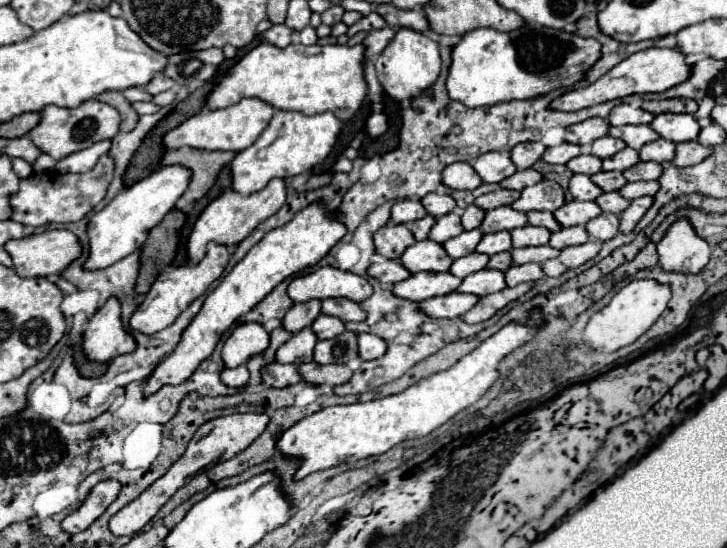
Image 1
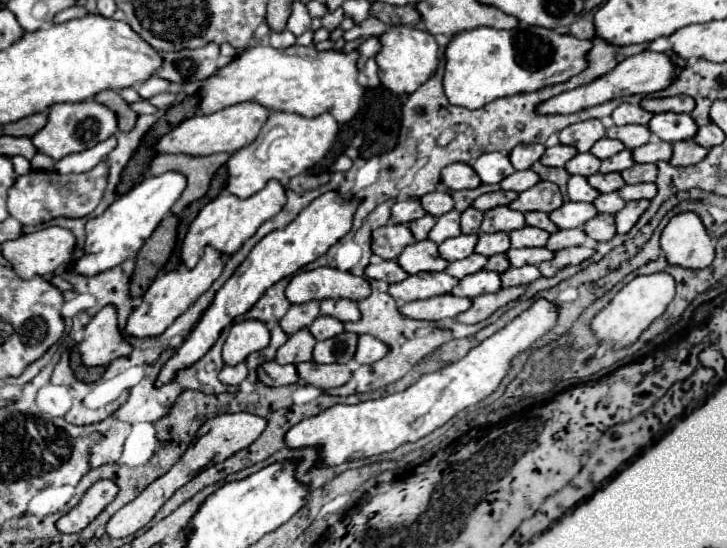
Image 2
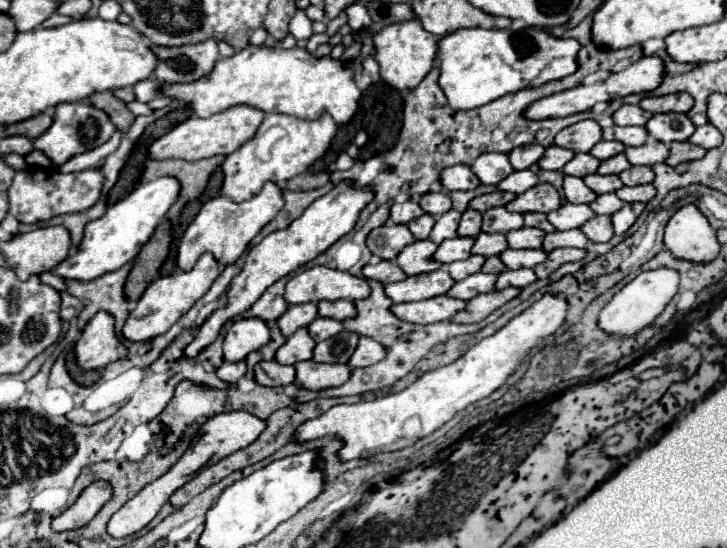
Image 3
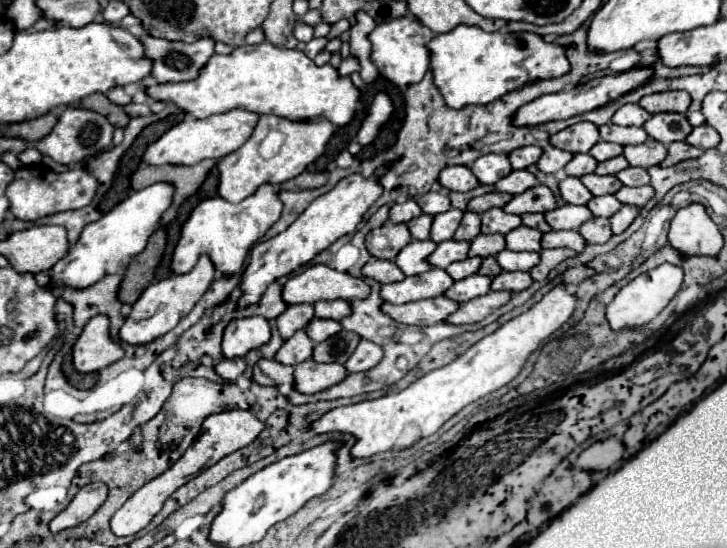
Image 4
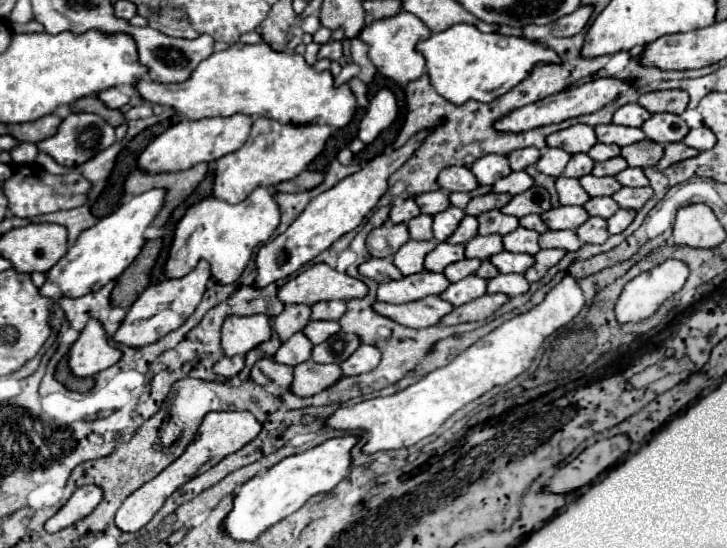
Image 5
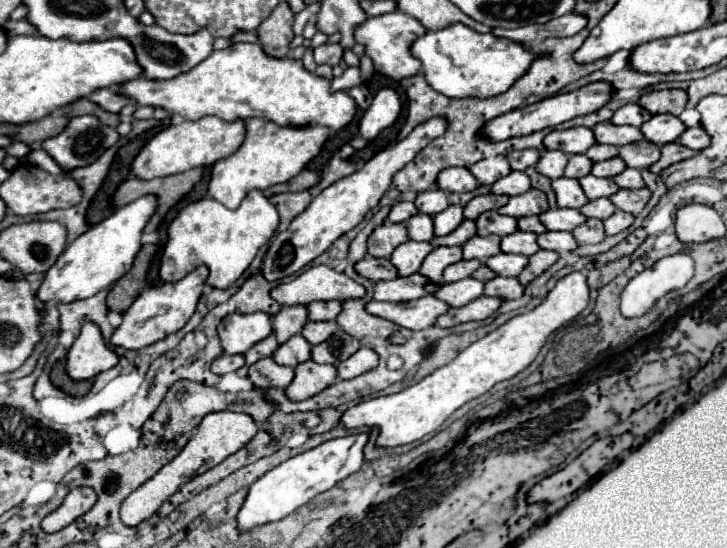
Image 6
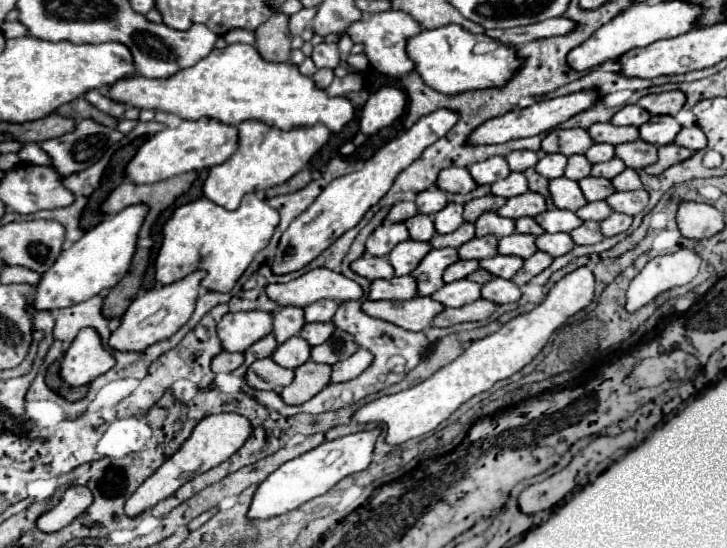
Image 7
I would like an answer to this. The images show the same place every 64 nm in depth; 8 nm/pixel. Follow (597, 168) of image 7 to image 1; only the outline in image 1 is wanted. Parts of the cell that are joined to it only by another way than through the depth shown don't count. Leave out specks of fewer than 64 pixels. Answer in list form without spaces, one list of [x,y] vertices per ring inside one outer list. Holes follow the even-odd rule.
[[[624,148],[618,154],[614,154],[610,158],[604,158],[602,160],[602,170],[620,170],[620,172],[624,172],[638,162],[640,162],[638,152],[634,148]]]

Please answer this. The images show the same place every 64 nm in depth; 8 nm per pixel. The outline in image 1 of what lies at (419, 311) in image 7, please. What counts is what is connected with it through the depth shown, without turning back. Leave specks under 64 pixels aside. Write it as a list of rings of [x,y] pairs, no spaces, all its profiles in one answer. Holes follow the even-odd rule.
[[[450,292],[446,296],[422,300],[418,304],[418,308],[420,308],[420,312],[424,312],[426,316],[432,316],[432,318],[458,318],[458,316],[466,314],[476,302],[478,302],[478,296],[474,296],[474,294]]]

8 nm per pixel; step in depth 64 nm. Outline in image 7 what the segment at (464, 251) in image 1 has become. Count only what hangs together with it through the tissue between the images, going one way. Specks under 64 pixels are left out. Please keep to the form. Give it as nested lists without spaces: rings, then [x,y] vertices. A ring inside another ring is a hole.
[[[440,248],[440,250],[430,250],[428,256],[414,268],[412,276],[418,284],[416,296],[430,296],[438,288],[444,286],[442,274],[444,270],[458,260],[456,248]]]

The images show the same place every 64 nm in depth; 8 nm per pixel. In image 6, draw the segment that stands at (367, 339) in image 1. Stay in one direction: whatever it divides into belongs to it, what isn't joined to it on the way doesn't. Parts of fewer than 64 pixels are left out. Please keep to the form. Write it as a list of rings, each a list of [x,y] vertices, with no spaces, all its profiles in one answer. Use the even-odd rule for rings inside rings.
[[[362,346],[362,348],[360,348],[358,352],[354,352],[348,360],[344,360],[344,362],[340,362],[340,364],[336,366],[338,378],[342,378],[342,380],[356,378],[356,376],[360,376],[360,374],[364,374],[364,372],[376,368],[376,364],[378,364],[378,354],[376,354],[374,350]]]

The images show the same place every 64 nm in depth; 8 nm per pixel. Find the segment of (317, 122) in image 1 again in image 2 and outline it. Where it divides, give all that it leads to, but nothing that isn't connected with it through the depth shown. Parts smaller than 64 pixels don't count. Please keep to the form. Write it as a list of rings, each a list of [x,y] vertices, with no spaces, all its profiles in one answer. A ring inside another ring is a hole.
[[[270,112],[270,118],[266,120],[260,136],[252,144],[248,144],[248,146],[240,148],[238,152],[234,152],[230,156],[230,160],[226,162],[226,168],[228,168],[226,190],[244,200],[244,198],[260,192],[266,186],[268,180],[278,180],[278,182],[286,184],[290,178],[302,174],[304,170],[308,170],[310,166],[314,166],[316,162],[320,162],[326,156],[326,152],[334,144],[336,132],[338,132],[338,122],[328,112],[324,112],[316,118],[304,118],[304,116],[286,114],[286,112]],[[274,126],[286,128],[286,136],[272,142],[272,146],[268,150],[268,160],[258,160],[254,156],[254,150],[260,144],[260,140],[266,136],[266,132],[272,130]]]

